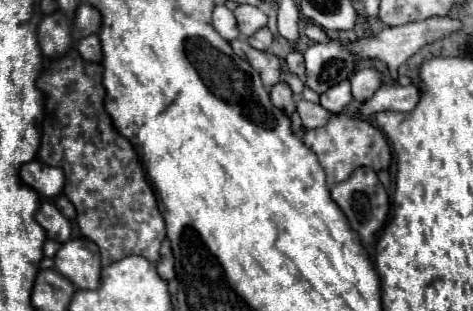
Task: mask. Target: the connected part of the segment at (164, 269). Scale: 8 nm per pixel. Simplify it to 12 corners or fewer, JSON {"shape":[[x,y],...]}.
{"shape":[[167,239],[161,245],[157,273],[165,281],[175,277],[173,253]]}

